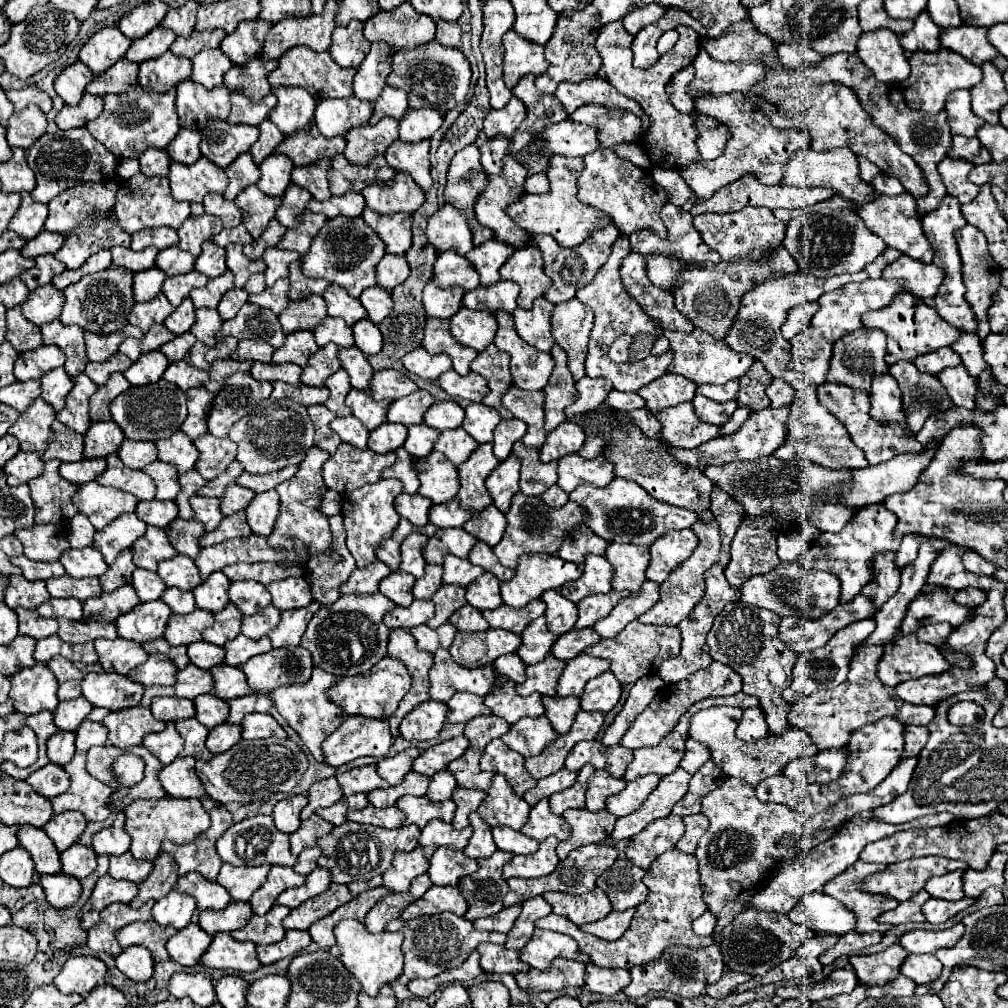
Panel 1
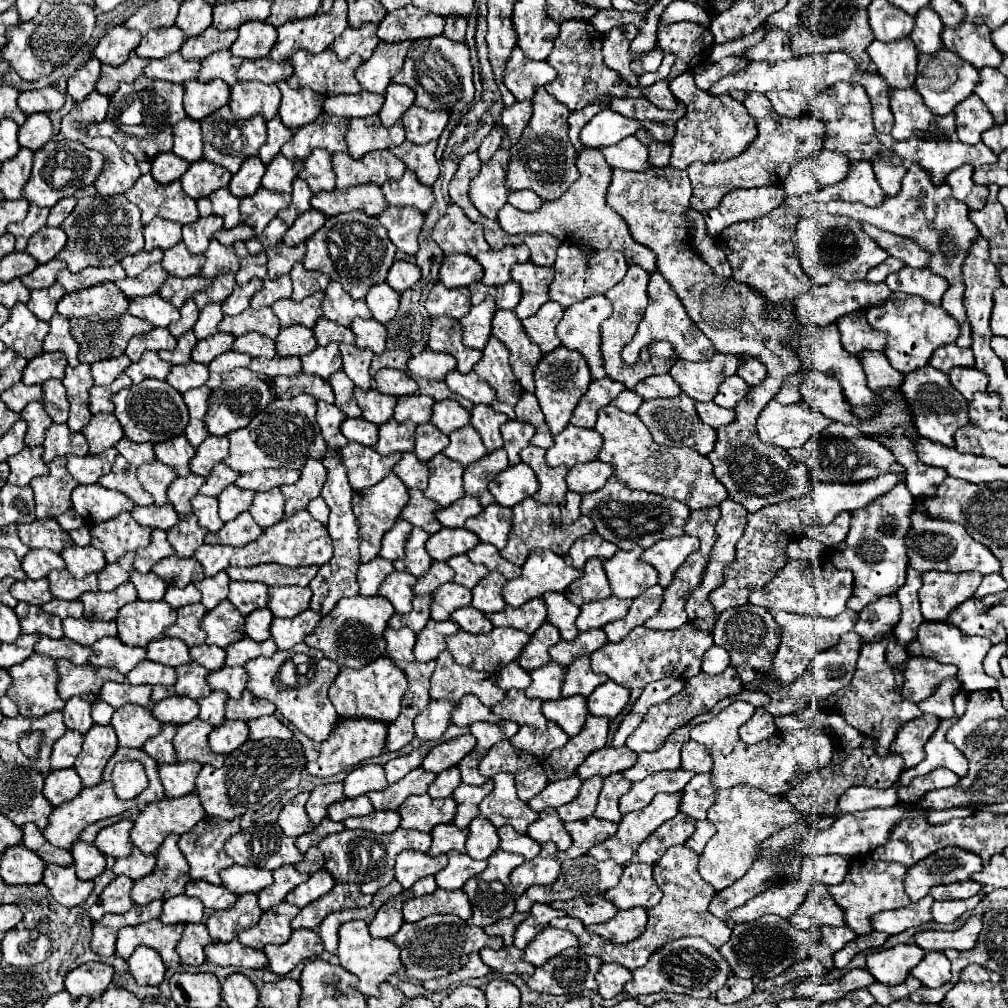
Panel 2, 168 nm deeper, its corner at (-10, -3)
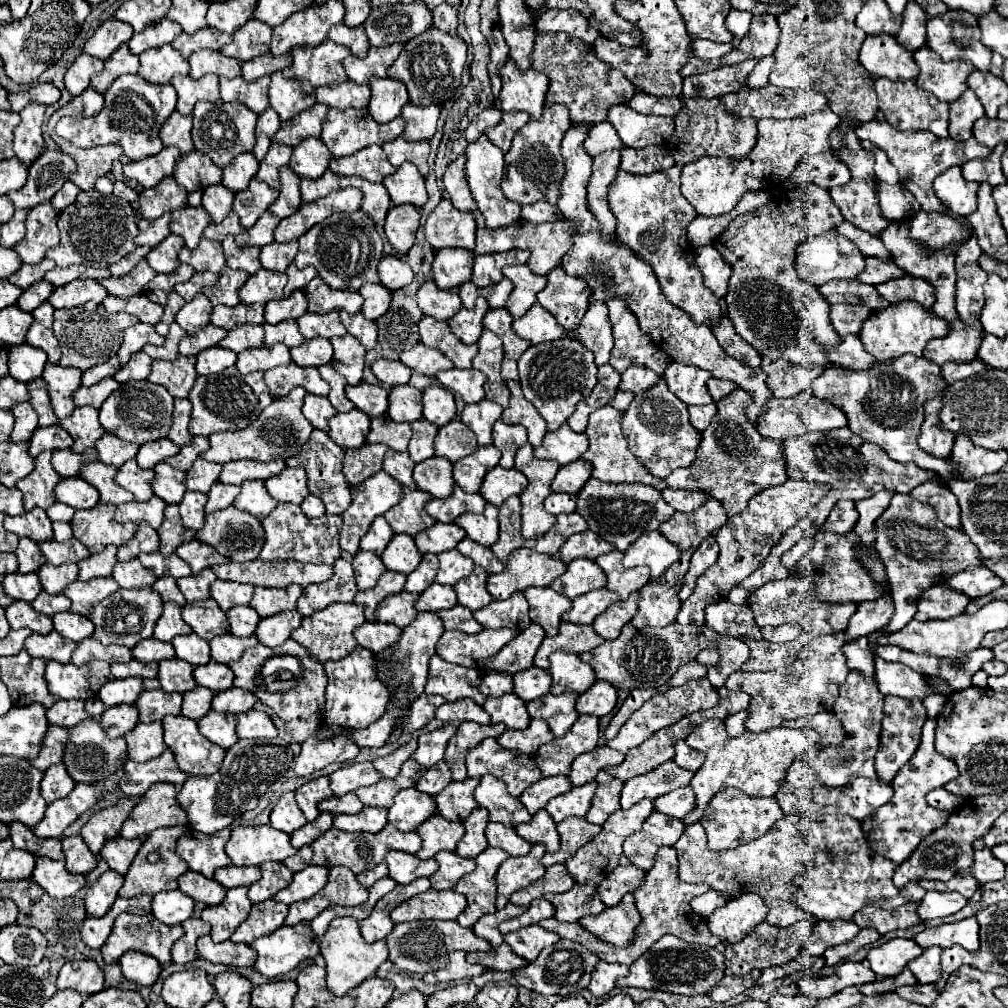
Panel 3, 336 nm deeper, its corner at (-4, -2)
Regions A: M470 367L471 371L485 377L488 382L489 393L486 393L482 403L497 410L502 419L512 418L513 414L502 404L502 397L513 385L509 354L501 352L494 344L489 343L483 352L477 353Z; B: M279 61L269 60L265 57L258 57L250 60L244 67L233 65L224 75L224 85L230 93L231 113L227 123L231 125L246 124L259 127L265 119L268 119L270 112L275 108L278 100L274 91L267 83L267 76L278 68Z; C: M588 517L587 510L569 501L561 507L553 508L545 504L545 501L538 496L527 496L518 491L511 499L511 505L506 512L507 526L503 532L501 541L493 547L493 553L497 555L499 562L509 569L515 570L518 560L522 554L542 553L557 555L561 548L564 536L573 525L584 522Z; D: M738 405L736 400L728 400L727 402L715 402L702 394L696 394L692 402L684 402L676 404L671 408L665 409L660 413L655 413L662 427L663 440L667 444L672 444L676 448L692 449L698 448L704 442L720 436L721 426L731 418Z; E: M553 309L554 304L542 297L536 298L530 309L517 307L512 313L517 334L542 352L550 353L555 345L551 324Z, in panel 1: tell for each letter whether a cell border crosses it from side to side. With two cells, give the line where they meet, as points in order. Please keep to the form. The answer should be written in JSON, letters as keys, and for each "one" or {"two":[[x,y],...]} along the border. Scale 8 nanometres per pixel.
{"A":"one","B":{"two":[[271,91],[258,101],[239,91],[230,93]]},"C":"one","D":{"two":[[692,402],[694,412],[703,421],[719,427]]},"E":"one"}

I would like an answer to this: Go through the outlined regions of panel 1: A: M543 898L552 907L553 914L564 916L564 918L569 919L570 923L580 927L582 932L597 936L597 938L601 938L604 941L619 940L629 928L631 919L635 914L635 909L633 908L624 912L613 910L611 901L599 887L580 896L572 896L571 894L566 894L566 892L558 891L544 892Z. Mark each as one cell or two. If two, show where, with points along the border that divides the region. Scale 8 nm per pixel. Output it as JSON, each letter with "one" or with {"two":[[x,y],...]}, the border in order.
{"A":{"two":[[612,909],[601,919],[586,922],[579,926]]}}

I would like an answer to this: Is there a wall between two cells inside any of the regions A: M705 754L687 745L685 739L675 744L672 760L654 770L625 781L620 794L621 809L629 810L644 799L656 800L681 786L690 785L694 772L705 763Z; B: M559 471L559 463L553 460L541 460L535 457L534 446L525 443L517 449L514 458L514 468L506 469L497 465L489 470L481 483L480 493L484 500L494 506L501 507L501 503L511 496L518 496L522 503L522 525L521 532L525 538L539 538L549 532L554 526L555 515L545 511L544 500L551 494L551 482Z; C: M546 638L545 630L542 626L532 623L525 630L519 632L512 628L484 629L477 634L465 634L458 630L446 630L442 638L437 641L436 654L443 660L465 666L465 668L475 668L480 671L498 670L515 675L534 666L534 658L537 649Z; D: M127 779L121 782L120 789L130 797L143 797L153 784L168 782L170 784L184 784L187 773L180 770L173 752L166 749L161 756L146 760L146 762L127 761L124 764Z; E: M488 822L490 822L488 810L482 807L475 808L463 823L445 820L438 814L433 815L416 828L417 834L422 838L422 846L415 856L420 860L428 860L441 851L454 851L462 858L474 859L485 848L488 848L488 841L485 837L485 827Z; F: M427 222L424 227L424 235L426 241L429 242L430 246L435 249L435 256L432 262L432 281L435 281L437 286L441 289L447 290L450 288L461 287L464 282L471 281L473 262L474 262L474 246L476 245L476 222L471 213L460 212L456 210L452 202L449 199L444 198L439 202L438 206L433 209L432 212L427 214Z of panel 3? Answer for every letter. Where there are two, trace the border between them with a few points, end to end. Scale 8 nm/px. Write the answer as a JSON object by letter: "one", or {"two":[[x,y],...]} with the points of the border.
{"A":{"two":[[672,758],[680,767],[684,767],[693,773]]},"B":{"two":[[514,466],[527,479],[525,488],[519,496]]},"C":{"two":[[519,632],[488,662],[485,670]]},"D":"one","E":{"two":[[463,823],[463,835],[457,842],[455,850]]},"F":{"two":[[435,251],[443,247],[455,246],[464,247],[472,252]]}}

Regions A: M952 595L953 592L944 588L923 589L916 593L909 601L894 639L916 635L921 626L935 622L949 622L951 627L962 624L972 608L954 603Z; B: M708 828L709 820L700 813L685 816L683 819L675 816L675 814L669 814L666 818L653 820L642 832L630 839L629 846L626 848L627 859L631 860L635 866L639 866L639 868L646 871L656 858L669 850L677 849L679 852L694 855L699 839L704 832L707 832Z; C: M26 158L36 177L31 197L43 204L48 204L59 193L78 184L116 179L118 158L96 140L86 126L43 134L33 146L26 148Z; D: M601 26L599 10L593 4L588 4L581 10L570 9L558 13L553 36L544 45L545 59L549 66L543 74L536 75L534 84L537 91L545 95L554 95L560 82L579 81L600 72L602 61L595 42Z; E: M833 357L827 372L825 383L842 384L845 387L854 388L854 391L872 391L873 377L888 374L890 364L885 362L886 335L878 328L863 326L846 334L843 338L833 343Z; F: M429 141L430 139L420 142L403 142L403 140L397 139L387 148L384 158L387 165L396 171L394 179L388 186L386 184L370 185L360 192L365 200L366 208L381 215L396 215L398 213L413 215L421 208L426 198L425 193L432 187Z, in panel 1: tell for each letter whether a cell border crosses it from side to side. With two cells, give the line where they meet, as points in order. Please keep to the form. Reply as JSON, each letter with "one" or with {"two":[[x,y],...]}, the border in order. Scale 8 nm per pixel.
{"A":"one","B":{"two":[[683,819],[684,830],[675,844],[676,848]]},"C":"one","D":"one","E":"one","F":{"two":[[396,171],[405,171],[424,193]]}}

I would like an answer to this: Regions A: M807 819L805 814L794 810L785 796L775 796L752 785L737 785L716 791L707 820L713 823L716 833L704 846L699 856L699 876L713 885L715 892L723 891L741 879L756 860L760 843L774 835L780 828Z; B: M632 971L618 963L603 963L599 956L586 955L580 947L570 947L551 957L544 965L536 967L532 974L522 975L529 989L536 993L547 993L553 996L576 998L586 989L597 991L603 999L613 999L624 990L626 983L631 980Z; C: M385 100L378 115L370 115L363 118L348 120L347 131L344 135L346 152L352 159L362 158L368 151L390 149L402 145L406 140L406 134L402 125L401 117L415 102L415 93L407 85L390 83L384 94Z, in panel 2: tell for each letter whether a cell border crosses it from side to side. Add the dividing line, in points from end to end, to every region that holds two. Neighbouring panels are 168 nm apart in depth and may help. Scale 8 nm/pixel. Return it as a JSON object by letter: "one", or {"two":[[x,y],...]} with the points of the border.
{"A":"one","B":{"two":[[603,963],[595,975],[596,990]]},"C":{"two":[[378,115],[384,126],[390,126],[399,120]]}}

